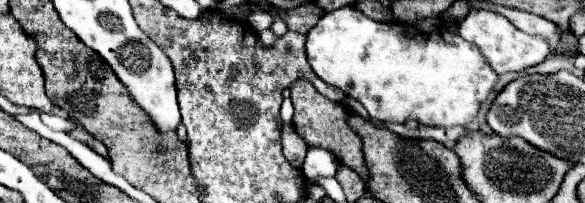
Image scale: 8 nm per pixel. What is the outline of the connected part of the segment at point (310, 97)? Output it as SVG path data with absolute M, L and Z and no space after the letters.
M300 78L290 86L292 92L292 104L294 104L294 128L296 132L306 140L308 146L320 146L330 150L336 160L340 164L346 164L348 168L352 168L354 172L358 172L358 176L362 176L364 184L368 184L368 168L366 168L366 160L362 156L362 138L350 128L348 124L348 116L352 114L348 108L344 108L344 104L340 102L332 102L326 96L322 96L310 80Z

